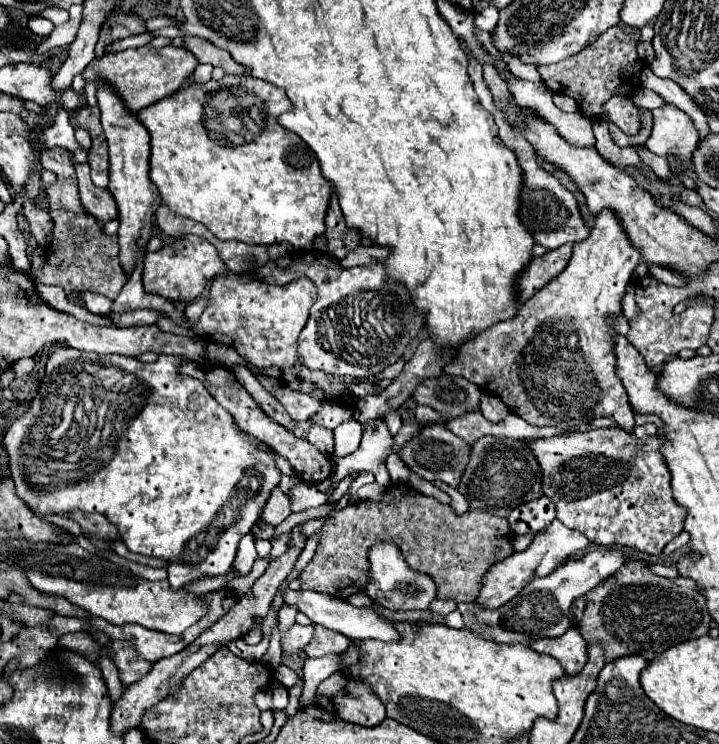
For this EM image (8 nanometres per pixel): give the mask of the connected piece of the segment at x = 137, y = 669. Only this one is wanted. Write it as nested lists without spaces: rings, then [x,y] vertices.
[[[129,640],[111,642],[109,652],[113,656],[113,662],[119,668],[119,676],[121,676],[121,682],[125,682],[125,686],[135,684],[153,666],[153,664],[149,664],[137,656],[137,650],[135,650],[133,642],[129,642]]]

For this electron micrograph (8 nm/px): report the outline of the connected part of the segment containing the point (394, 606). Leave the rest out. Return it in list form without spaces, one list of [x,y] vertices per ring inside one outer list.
[[[375,544],[369,550],[369,562],[371,562],[371,578],[373,582],[367,586],[367,594],[377,596],[377,602],[383,608],[389,610],[427,610],[429,602],[435,600],[435,586],[429,576],[419,574],[411,570],[405,564],[403,554],[395,544]]]

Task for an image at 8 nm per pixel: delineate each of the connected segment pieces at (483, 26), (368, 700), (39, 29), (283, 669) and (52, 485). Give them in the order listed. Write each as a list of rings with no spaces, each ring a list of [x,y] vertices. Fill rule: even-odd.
[[[485,8],[481,14],[475,16],[475,26],[479,30],[487,30],[487,32],[493,32],[495,26],[497,26],[497,18],[499,18],[499,12],[497,8]]]
[[[349,680],[345,688],[341,688],[335,696],[335,712],[345,722],[353,722],[359,726],[377,726],[377,722],[385,720],[385,706],[379,702],[377,694],[365,688],[357,680]]]
[[[29,18],[29,28],[37,36],[49,36],[53,30],[53,22],[45,18]]]
[[[283,664],[275,670],[275,678],[277,678],[285,688],[293,688],[293,686],[301,684],[301,678],[297,676],[297,672],[293,672],[291,668],[287,668],[287,666],[283,666]]]
[[[57,348],[49,360],[47,360],[47,376],[43,378],[43,384],[39,386],[39,392],[31,404],[31,408],[21,416],[17,418],[7,434],[5,434],[5,448],[7,448],[7,454],[9,454],[9,468],[11,468],[11,478],[15,482],[15,492],[21,500],[25,500],[25,504],[35,512],[35,514],[67,514],[69,510],[73,508],[79,508],[83,512],[99,512],[99,514],[105,514],[109,518],[111,524],[115,524],[121,532],[121,540],[125,542],[125,546],[131,550],[131,552],[139,552],[139,554],[145,554],[145,556],[155,556],[155,558],[165,558],[169,560],[169,566],[167,566],[167,572],[169,572],[169,584],[173,590],[179,590],[183,588],[185,584],[193,582],[193,580],[199,580],[203,576],[221,576],[221,574],[227,574],[233,560],[235,560],[235,552],[237,552],[237,544],[239,540],[251,530],[251,526],[259,520],[259,514],[265,506],[265,502],[269,500],[271,496],[271,490],[279,484],[281,480],[281,470],[277,468],[275,464],[275,456],[273,452],[269,450],[267,452],[267,446],[259,440],[259,438],[253,438],[251,434],[245,434],[241,432],[241,428],[235,424],[233,416],[207,392],[207,388],[203,386],[203,382],[199,380],[193,380],[191,376],[181,376],[179,374],[179,366],[183,362],[183,358],[177,358],[177,356],[165,356],[161,354],[159,360],[155,364],[141,364],[137,362],[135,358],[131,356],[117,356],[117,354],[111,354],[111,356],[101,356],[105,362],[87,362],[87,352],[79,352],[79,350],[73,350],[73,348]],[[61,440],[63,440],[63,446],[67,444],[73,444],[77,446],[72,454],[68,454],[63,461],[75,464],[75,468],[67,470],[63,466],[59,468],[53,468],[51,466],[51,458],[55,458],[55,452],[63,454],[63,448],[61,448]],[[33,470],[39,470],[41,478],[33,478]]]

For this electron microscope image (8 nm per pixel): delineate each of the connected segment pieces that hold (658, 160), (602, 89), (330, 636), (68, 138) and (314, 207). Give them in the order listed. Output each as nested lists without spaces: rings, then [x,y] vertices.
[[[644,145],[636,146],[636,149],[643,164],[649,166],[659,178],[666,179],[671,176],[666,158],[650,152]]]
[[[613,26],[605,30],[593,44],[585,46],[581,54],[573,54],[573,58],[565,58],[553,66],[537,66],[537,70],[547,90],[571,96],[585,116],[593,120],[607,120],[603,104],[613,94],[631,98],[641,86],[639,74],[641,70],[645,70],[645,62],[637,56],[635,46],[637,40],[623,26]]]
[[[315,626],[313,640],[305,646],[305,654],[309,658],[319,658],[327,654],[343,654],[349,648],[351,640],[323,626]]]
[[[62,109],[55,117],[54,125],[43,129],[42,134],[32,129],[28,141],[32,144],[37,138],[40,138],[48,148],[64,147],[68,150],[77,150],[77,141],[73,135],[73,127],[69,124],[69,112]]]
[[[223,76],[219,82],[207,82],[207,84],[191,84],[143,110],[139,110],[139,120],[147,126],[151,134],[151,160],[149,160],[149,178],[153,178],[153,184],[157,186],[163,202],[169,206],[171,212],[191,218],[195,222],[201,222],[207,226],[219,240],[239,240],[245,244],[277,244],[277,242],[291,242],[295,250],[309,250],[315,236],[321,236],[325,232],[325,212],[331,198],[331,184],[327,178],[323,178],[317,156],[313,150],[293,132],[279,126],[277,118],[283,112],[289,112],[293,106],[285,92],[269,82],[255,80],[253,76]]]

